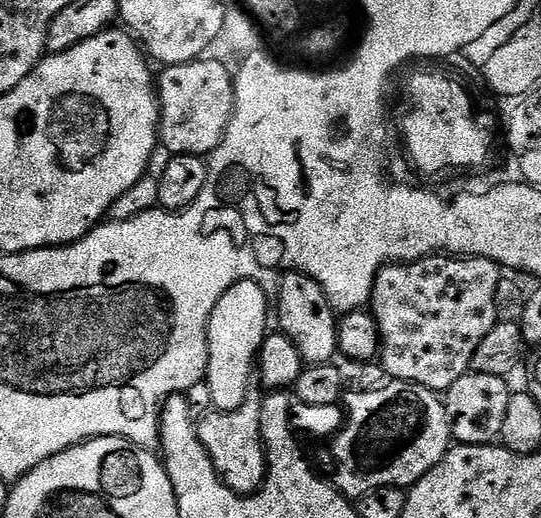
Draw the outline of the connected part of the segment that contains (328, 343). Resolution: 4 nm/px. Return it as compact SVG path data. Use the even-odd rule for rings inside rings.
M300 272L286 273L279 284L279 328L299 347L301 358L308 365L332 363L339 352L339 320L329 298L313 278Z

